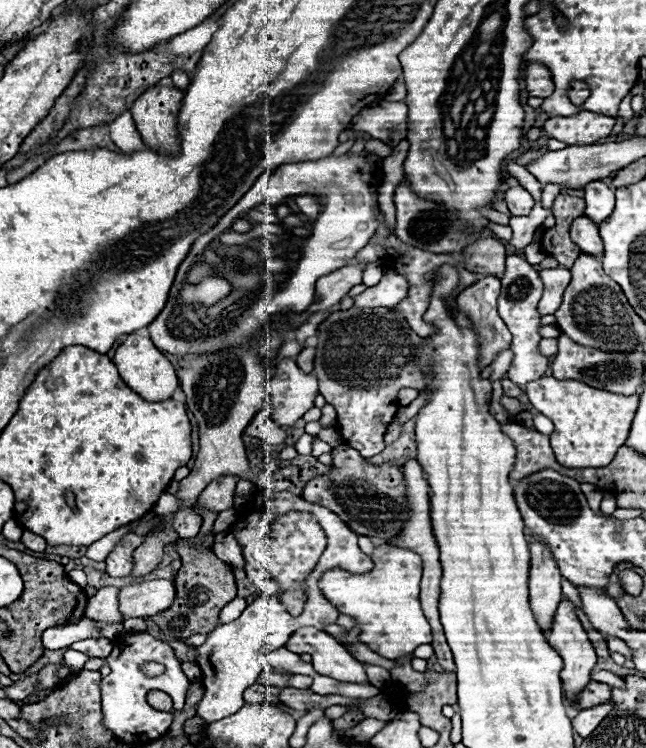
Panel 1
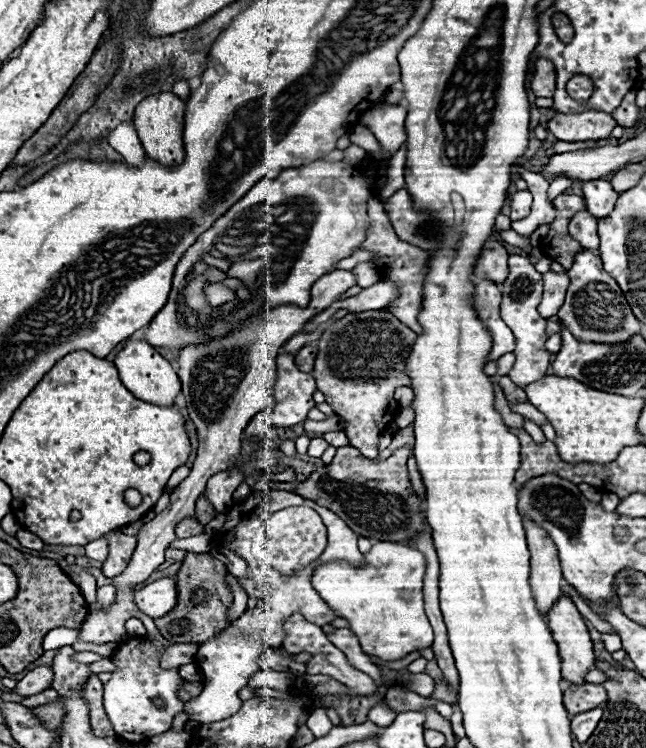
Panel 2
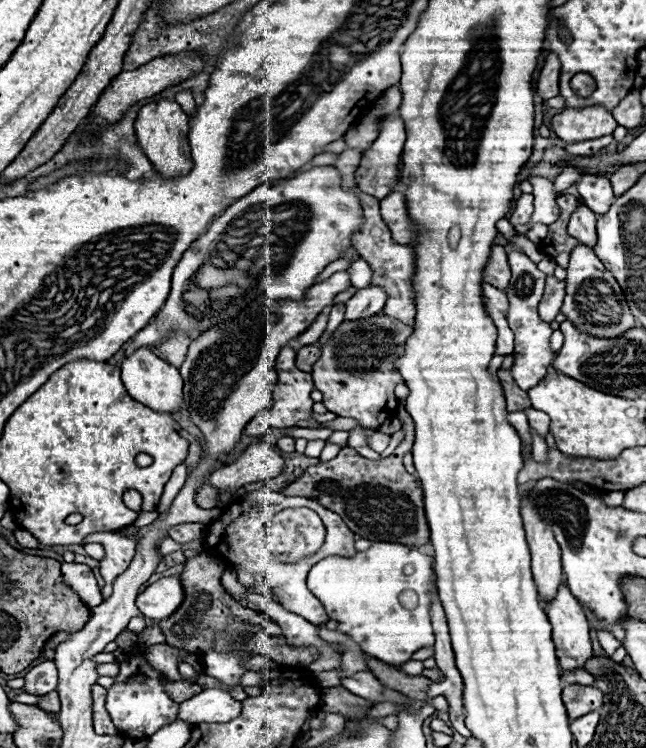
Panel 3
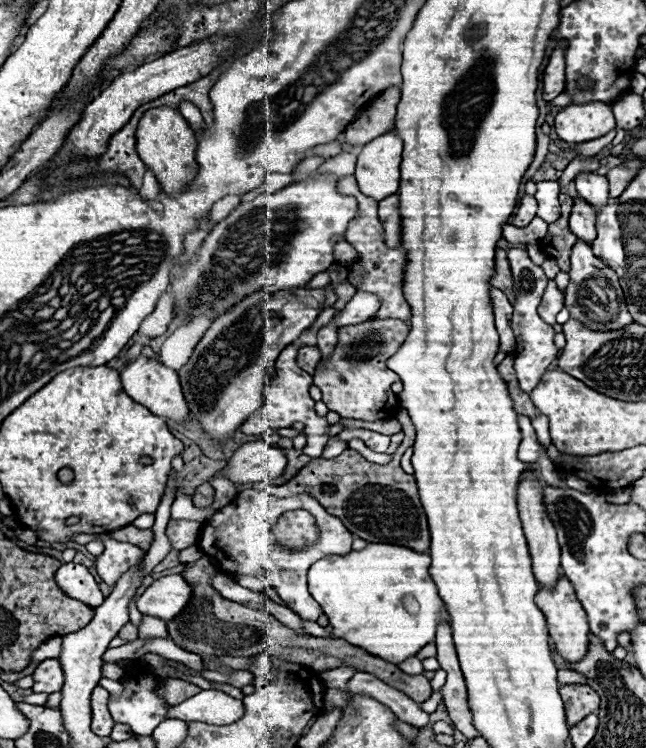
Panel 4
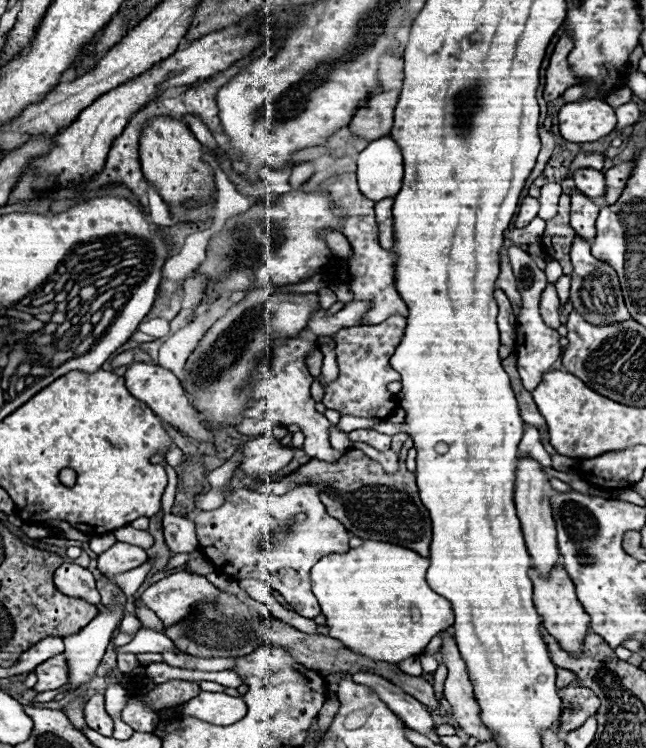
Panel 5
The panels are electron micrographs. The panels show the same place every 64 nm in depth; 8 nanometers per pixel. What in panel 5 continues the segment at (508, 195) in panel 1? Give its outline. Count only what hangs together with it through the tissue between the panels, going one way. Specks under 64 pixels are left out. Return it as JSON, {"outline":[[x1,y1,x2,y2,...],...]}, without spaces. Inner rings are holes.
{"outline":[[526,196,526,198,522,200,522,204,520,204,520,212,518,212,514,224,516,224,516,228,524,228,524,226,528,226,530,220,536,218,536,216,538,216,538,200,532,198,532,196]]}

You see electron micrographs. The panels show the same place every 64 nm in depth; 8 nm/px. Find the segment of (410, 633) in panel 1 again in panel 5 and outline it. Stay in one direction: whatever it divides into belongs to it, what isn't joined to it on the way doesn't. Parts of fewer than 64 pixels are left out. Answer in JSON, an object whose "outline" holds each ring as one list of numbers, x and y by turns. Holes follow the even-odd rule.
{"outline":[[364,542,360,548,352,548,344,554,328,554,324,558,320,558,314,568,310,570,310,580,312,580,312,592,314,596,318,598,320,602,320,608,322,608,322,614,326,616,326,624,330,628,330,634,328,636,334,636,338,640,342,640,342,644,346,644,346,648,350,646,350,650,354,652,362,652,364,656,370,656,372,660,386,660,390,664,398,664,406,658,412,658,412,656,418,656,426,646,428,642,438,634,442,632,442,628,448,628,454,624,454,612,450,608,450,602,446,598,442,598,440,594,436,594,428,582,426,582,426,570,430,566,430,560,424,558,424,556,418,556,416,552,410,552,408,548,402,548,402,546,396,546,396,544,382,544,382,542]]}

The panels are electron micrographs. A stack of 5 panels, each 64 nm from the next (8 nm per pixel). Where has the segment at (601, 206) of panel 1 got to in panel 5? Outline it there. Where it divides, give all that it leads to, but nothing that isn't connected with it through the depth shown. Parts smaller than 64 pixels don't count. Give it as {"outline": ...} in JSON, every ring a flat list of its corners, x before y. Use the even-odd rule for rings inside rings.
{"outline":[[578,170,574,172,574,182,576,182,576,188,596,200,596,198,604,198,604,192,606,192,606,180,604,180,604,174,598,172,598,170]]}

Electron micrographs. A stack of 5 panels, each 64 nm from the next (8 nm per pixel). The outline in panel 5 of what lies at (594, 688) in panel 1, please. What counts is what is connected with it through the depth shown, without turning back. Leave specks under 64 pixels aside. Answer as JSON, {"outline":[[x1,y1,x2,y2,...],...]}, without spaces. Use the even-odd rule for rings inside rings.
{"outline":[[564,686,558,690,558,696,562,698,562,732,582,726,586,718,594,716,600,706,598,696,584,686]]}

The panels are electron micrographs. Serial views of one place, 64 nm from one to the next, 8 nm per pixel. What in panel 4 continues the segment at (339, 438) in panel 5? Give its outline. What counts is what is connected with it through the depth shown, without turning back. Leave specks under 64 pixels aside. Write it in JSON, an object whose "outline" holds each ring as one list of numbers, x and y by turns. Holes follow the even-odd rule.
{"outline":[[330,438,330,440,328,440,328,444,326,444,326,448,324,448,322,458,334,458,334,456,338,456,342,450,346,450,346,448,348,448,348,444,346,444,346,442,336,440,336,438]]}

